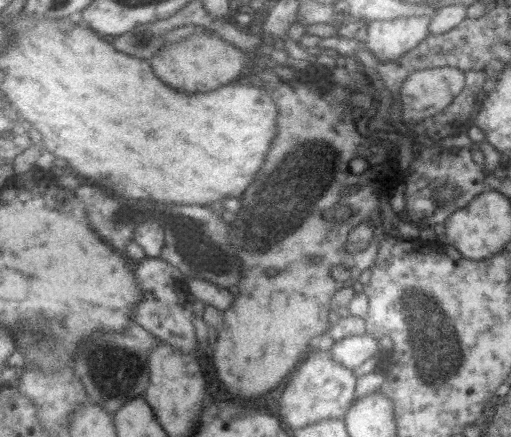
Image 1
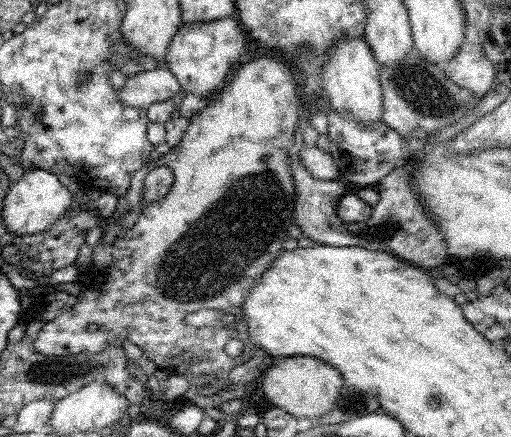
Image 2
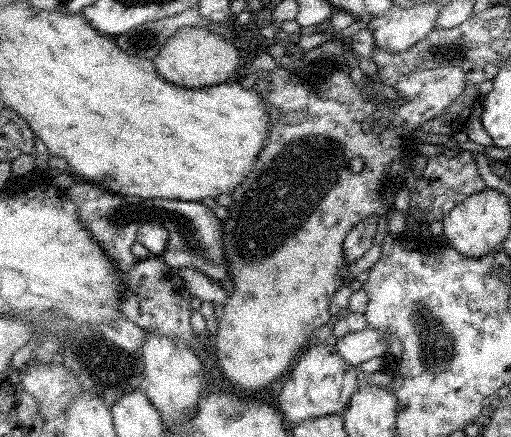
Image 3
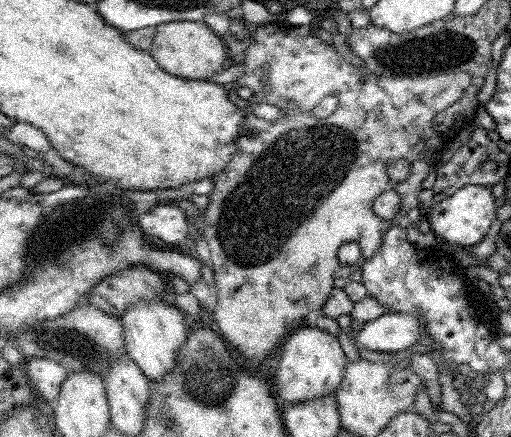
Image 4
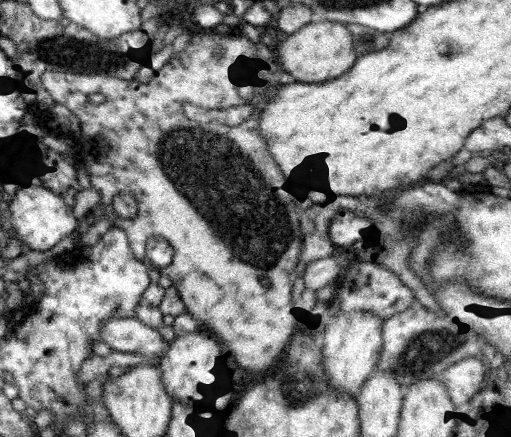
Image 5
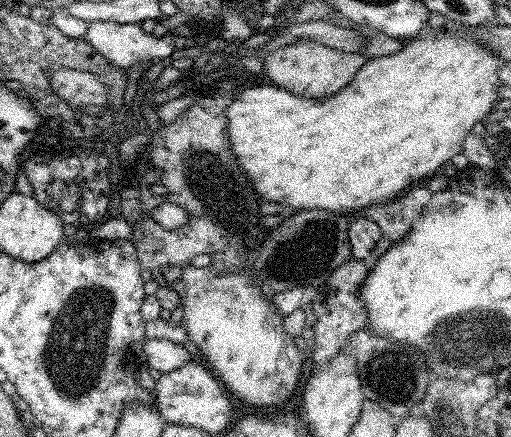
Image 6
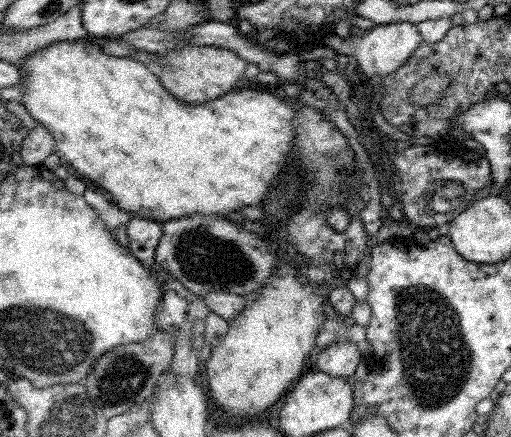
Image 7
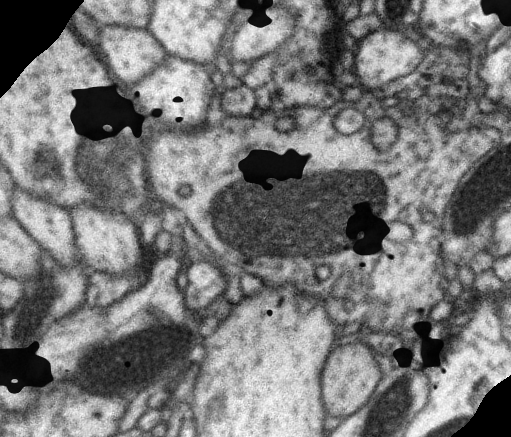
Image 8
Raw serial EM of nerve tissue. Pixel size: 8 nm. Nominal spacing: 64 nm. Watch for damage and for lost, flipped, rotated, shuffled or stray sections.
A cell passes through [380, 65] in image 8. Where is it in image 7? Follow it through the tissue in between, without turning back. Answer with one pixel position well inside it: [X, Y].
[485, 233]

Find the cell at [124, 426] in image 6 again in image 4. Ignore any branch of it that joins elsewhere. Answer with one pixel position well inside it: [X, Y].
[371, 394]

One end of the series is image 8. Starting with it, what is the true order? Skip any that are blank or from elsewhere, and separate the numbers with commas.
8, 4, 5, 2, 3, 1, 6, 7

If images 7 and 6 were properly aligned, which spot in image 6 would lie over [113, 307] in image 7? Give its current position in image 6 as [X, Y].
[397, 307]

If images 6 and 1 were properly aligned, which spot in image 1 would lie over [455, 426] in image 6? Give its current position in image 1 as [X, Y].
[55, 426]

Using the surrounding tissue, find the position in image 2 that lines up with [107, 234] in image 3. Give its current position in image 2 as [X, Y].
[403, 213]

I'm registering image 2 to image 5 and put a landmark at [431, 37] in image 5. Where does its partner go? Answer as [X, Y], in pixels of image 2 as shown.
[417, 411]

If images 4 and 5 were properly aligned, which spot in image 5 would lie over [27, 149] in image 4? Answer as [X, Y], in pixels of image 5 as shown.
[483, 149]

